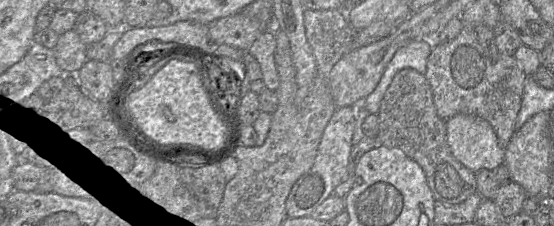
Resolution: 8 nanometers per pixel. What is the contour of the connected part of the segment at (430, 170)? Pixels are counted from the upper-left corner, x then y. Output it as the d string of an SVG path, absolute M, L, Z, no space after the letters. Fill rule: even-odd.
M412 68L398 71L384 94L378 117L377 138L380 143L399 149L422 167L435 201L458 204L478 193L476 173L451 153L447 142L446 121L437 114L432 89L424 74Z

